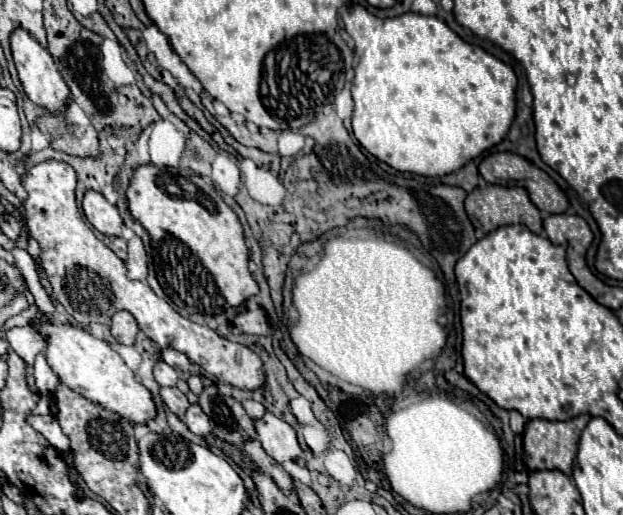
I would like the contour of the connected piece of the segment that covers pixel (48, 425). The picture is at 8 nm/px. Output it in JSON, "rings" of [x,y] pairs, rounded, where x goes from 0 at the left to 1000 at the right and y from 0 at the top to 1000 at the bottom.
{"rings":[[[59,806],[59,810],[50,810],[47,821],[50,821],[63,841],[69,841],[69,849],[72,849],[88,872],[95,872],[95,876],[101,876],[101,880],[111,876],[111,849],[104,849],[104,841],[98,837],[98,829],[95,829],[95,821],[91,821],[88,810],[82,810],[82,806],[72,806],[72,810],[69,810],[69,806]]]}

